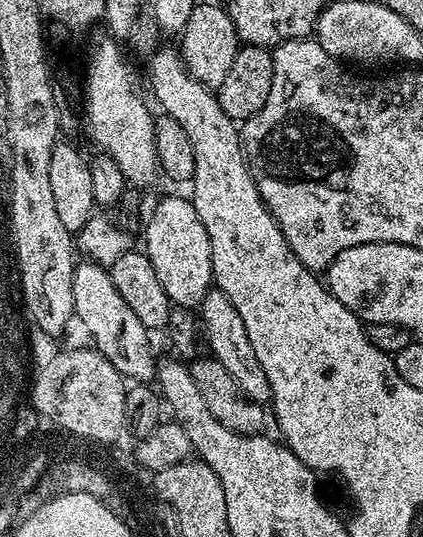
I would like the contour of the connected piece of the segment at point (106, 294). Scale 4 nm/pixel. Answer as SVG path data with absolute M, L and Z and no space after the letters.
M82 260L74 267L74 279L72 280L72 300L74 301L74 318L82 321L84 329L90 333L93 349L98 350L106 357L115 368L122 373L122 377L134 384L150 384L156 378L156 357L150 347L151 331L136 317L136 312L128 308L128 303L120 292L116 292L116 284L112 284L112 276L109 269L98 265L96 262Z

